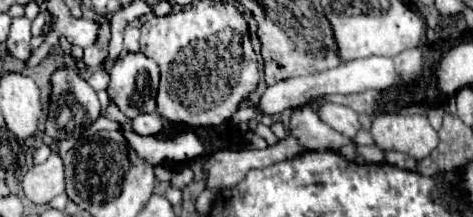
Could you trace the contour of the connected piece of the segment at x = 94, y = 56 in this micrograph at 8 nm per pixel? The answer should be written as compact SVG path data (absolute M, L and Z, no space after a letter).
M105 21L105 23L99 25L99 39L97 39L91 47L85 49L83 61L85 61L87 67L97 69L97 67L101 67L101 65L105 63L105 59L107 59L109 37L111 37L111 25L109 25L109 21Z

